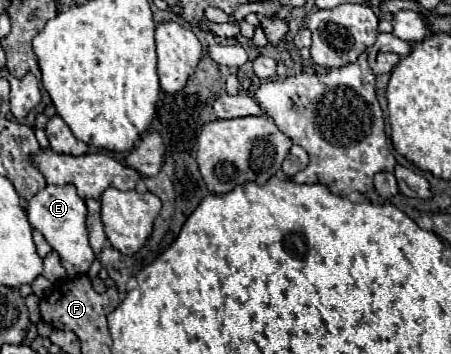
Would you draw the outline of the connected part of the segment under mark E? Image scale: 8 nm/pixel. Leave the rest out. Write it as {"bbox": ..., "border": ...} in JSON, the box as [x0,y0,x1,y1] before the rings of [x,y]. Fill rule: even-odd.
{"bbox":[27,185,95,277],"border":[[[47,185],[43,191],[39,191],[27,207],[27,219],[33,229],[39,229],[49,245],[61,255],[61,263],[67,269],[69,277],[79,277],[85,275],[95,261],[95,255],[89,247],[87,241],[87,227],[85,227],[85,217],[87,217],[87,207],[85,199],[77,195],[73,185]]]}

